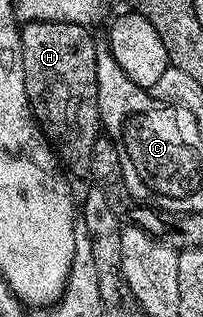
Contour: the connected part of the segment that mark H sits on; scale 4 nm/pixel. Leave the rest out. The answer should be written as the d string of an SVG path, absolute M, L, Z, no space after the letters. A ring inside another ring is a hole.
M57 21L23 23L19 33L25 93L35 120L62 166L68 172L84 176L91 170L93 145L101 137L97 109L97 43L91 40L91 34L81 25Z

